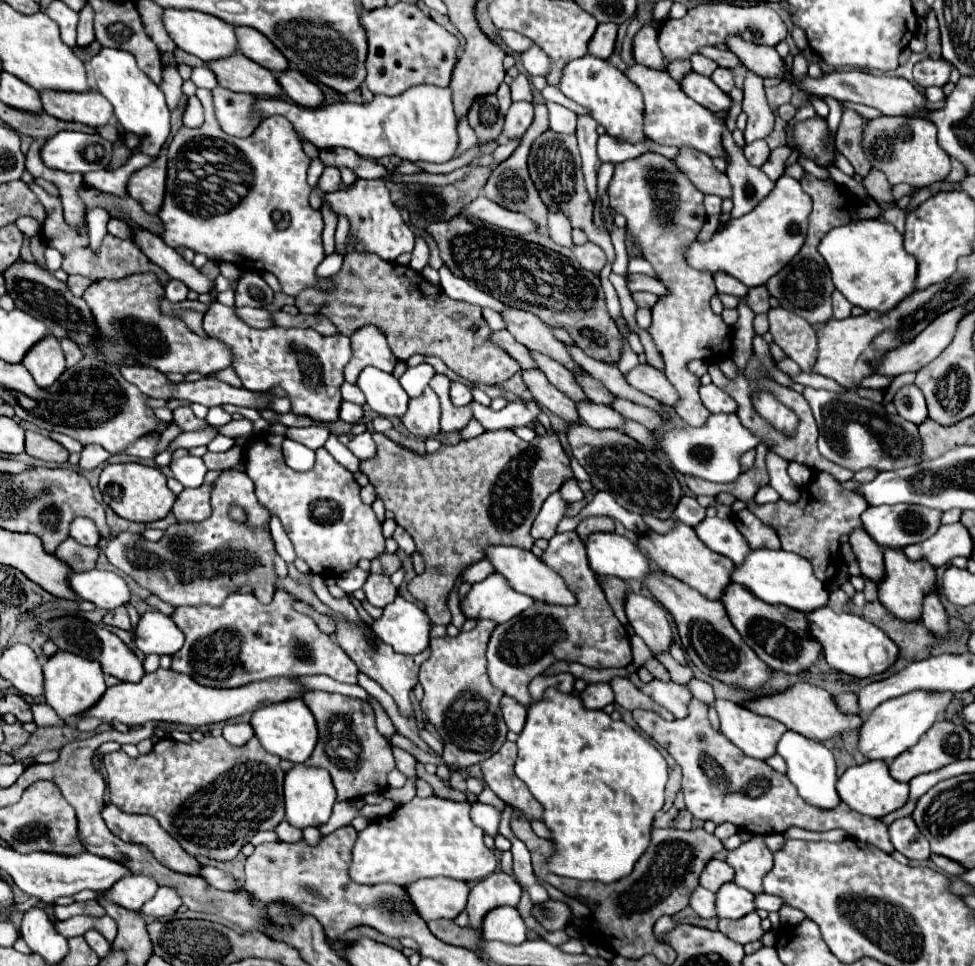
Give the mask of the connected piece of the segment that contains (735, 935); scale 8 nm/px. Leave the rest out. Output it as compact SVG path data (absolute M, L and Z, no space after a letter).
M750 912L738 920L730 920L724 918L720 920L720 928L722 934L726 934L728 938L740 942L740 944L748 944L754 940L760 940L760 936L764 934L762 926L760 926L760 916L756 912Z

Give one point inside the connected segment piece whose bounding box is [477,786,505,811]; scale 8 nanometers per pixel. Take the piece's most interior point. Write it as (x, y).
(487, 796)

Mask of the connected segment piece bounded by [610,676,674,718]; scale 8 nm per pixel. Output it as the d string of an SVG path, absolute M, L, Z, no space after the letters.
M616 676L610 680L610 686L614 690L614 696L616 696L616 704L620 704L622 708L626 710L636 710L636 708L650 708L650 710L656 710L660 716L664 718L674 718L668 710L660 708L656 702L652 702L646 694L642 694L628 678L622 678L622 676Z

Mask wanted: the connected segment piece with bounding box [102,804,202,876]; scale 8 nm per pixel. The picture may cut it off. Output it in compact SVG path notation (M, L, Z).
M108 804L104 810L102 810L102 818L106 822L106 826L110 828L112 834L116 834L120 840L124 842L134 842L134 844L144 844L152 850L154 858L168 866L170 870L174 872L182 872L182 874L190 874L190 876L196 876L196 872L202 870L202 864L192 856L188 854L152 816L138 816L138 814L126 814L126 812L120 812L118 808L114 808L112 804Z

